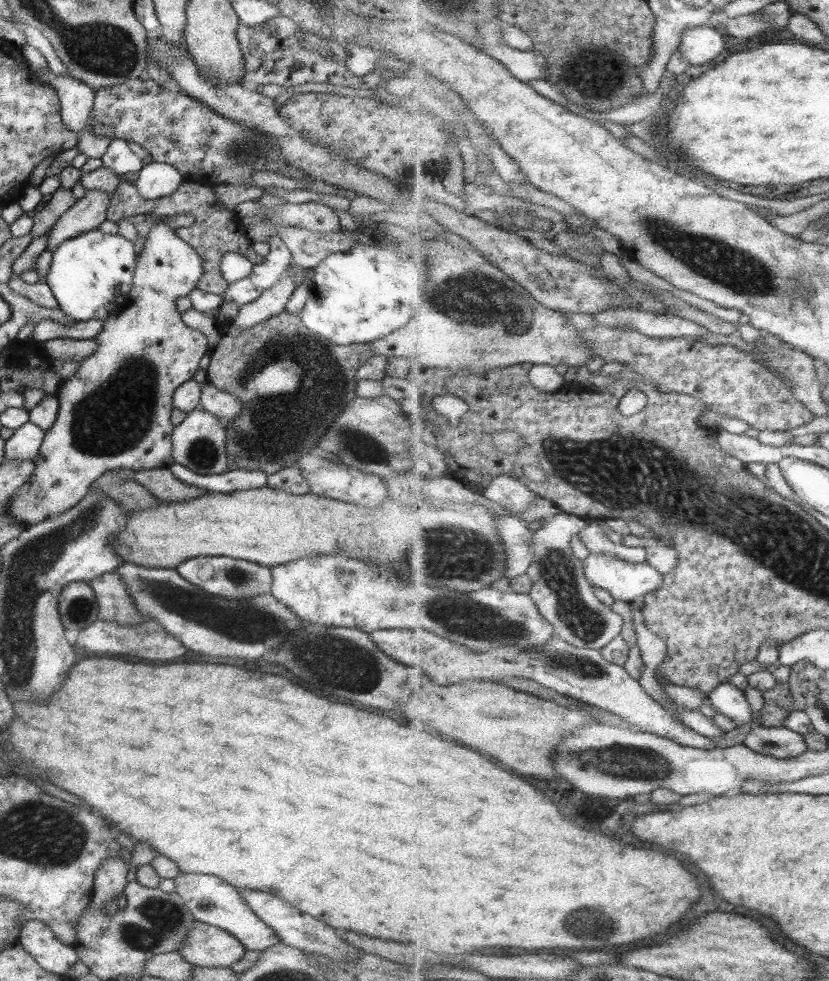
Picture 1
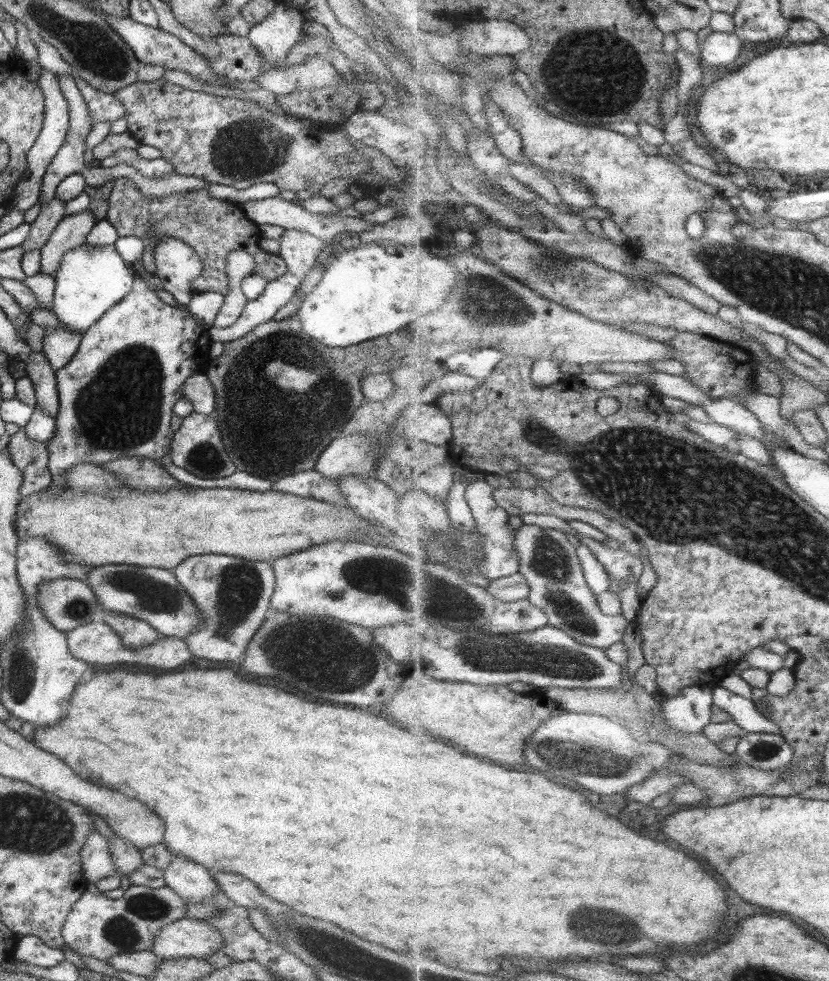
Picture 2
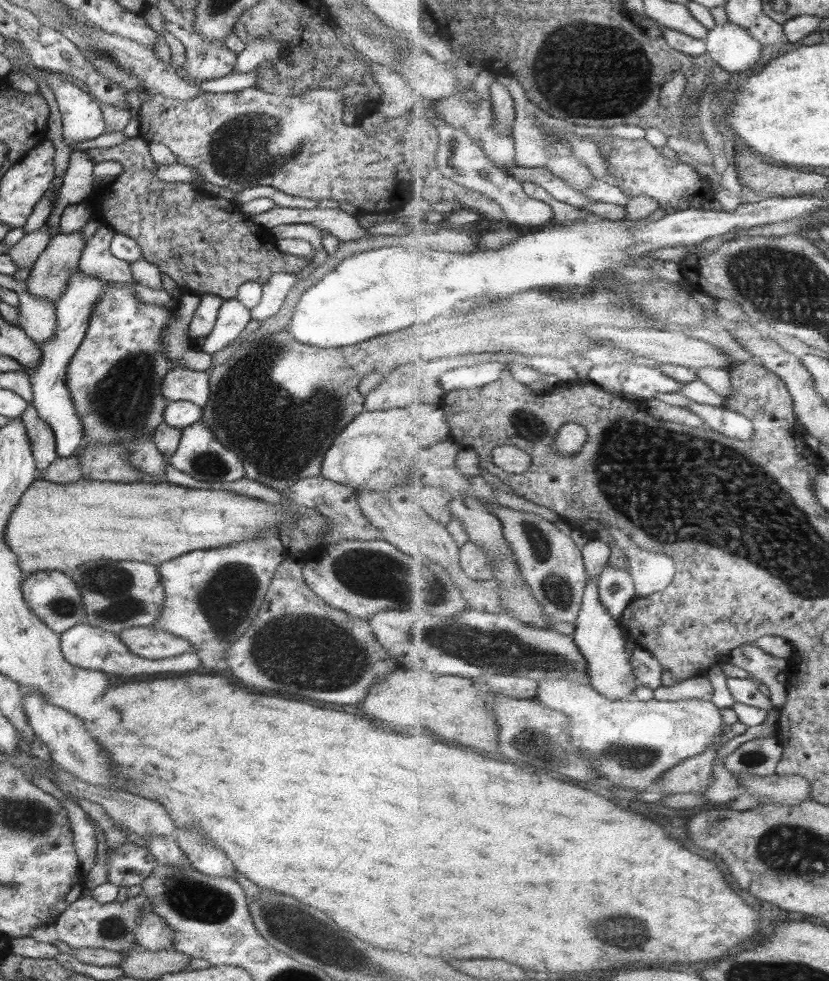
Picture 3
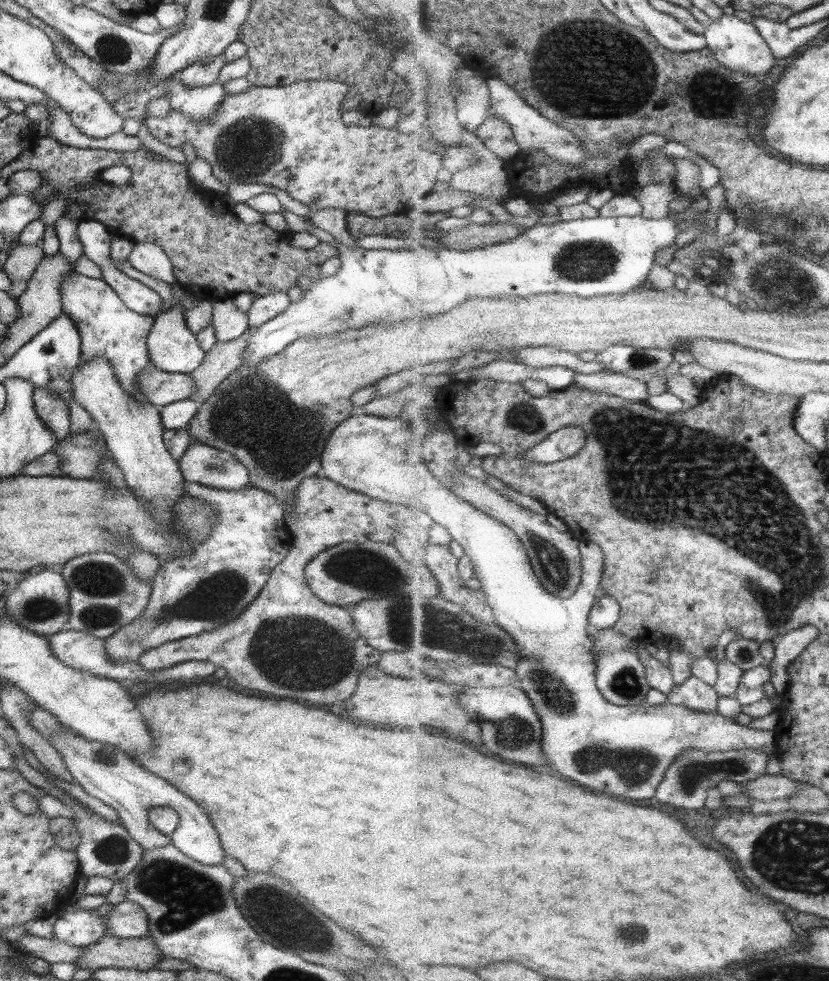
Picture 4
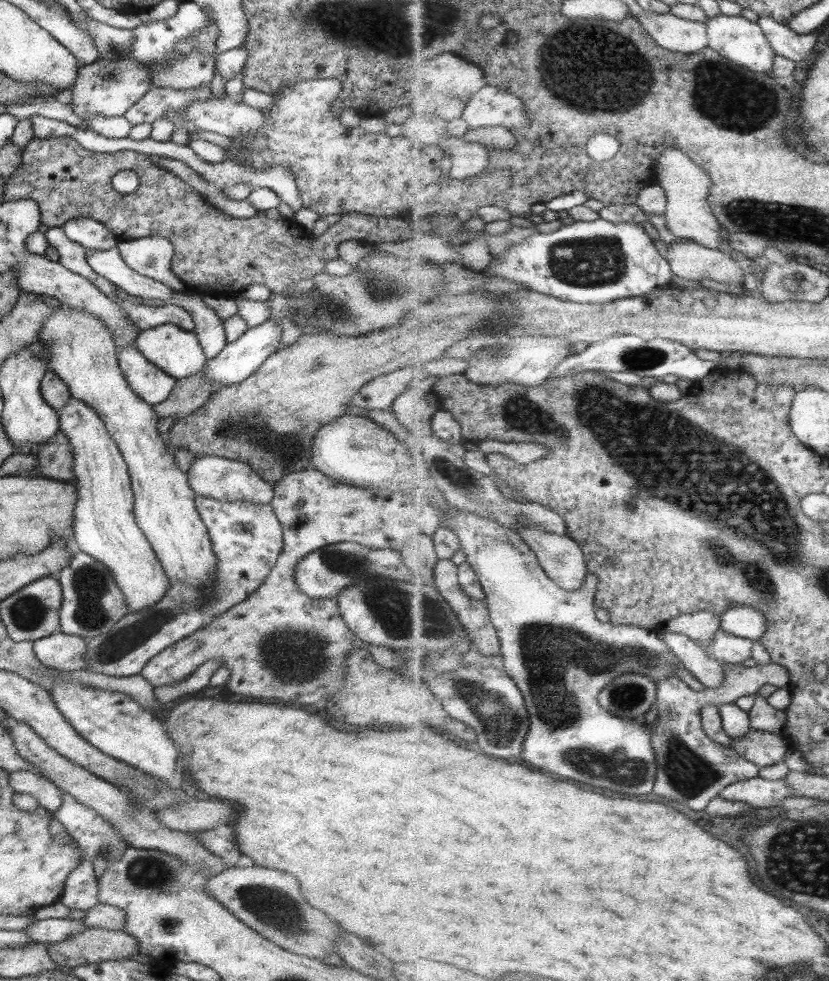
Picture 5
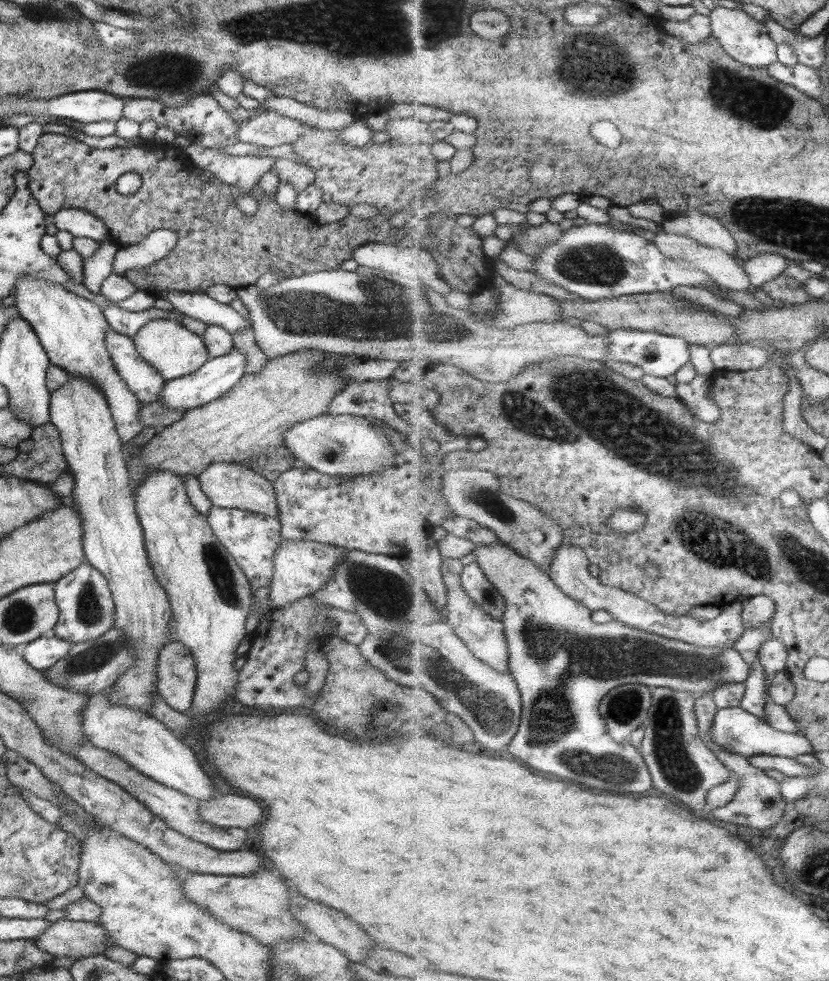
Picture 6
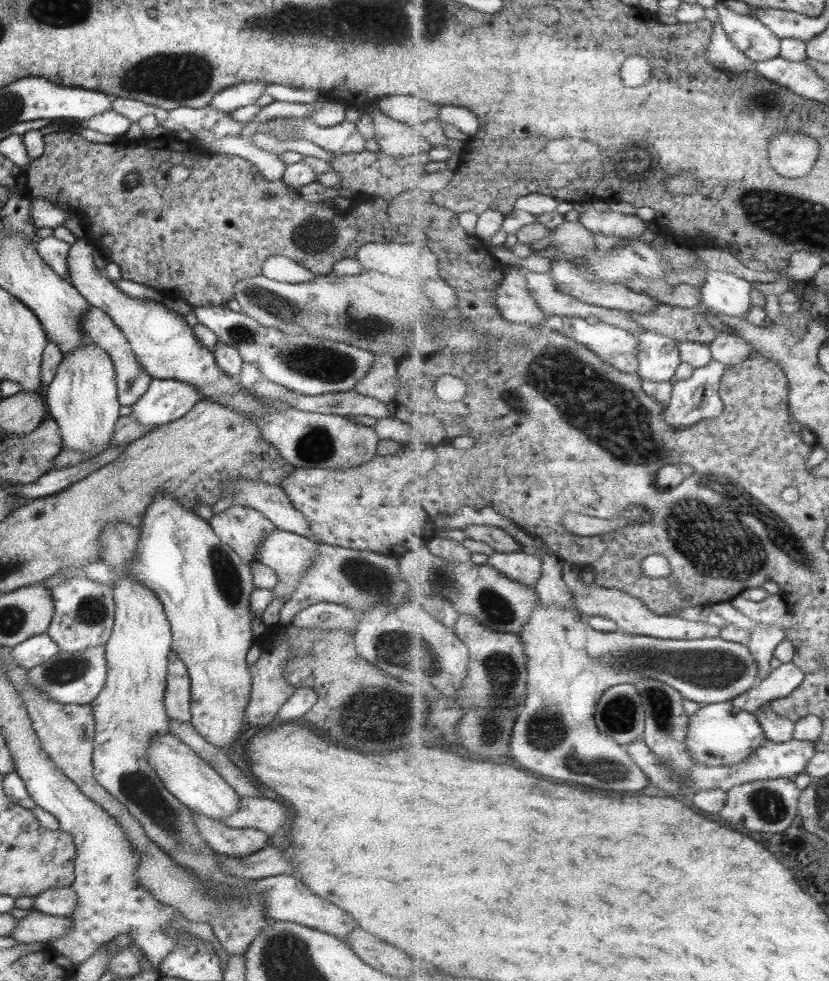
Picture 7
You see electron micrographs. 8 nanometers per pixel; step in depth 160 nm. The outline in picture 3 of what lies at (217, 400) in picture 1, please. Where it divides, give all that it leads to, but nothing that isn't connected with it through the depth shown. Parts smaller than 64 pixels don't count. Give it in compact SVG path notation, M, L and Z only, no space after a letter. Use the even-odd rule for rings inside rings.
M176 366L164 375L160 391L168 401L185 400L202 409L210 395L208 372Z

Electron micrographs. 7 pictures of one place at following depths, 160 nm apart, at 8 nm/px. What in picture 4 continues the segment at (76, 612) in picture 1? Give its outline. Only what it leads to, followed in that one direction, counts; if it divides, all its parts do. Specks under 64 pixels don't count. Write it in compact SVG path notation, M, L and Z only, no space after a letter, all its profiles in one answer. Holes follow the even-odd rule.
M37 569L17 582L13 592L3 602L3 608L7 616L19 623L19 626L46 636L55 634L66 626L70 617L67 599L69 599L69 592L63 577L49 569Z

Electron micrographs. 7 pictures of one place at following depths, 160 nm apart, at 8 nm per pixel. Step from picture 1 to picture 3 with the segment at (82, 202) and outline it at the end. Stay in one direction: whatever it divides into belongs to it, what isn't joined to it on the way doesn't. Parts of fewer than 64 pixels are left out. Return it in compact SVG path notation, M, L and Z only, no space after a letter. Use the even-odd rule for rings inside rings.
M81 230L52 236L30 268L26 280L27 290L33 296L54 304L70 274L78 270L83 247Z

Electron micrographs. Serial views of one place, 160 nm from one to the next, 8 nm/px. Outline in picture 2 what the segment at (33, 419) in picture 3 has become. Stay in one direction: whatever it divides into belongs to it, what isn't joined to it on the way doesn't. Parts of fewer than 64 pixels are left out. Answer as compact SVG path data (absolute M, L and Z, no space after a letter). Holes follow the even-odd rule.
M20 428L15 434L10 435L6 451L11 464L20 472L18 500L44 490L50 483L49 469L46 467L46 442L29 440Z

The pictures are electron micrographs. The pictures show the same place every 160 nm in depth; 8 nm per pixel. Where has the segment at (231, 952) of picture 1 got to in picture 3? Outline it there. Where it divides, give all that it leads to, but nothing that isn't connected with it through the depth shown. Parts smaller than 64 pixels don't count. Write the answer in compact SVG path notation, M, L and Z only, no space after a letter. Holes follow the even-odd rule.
M142 912L134 927L136 944L145 950L165 950L174 942L174 930L153 912Z

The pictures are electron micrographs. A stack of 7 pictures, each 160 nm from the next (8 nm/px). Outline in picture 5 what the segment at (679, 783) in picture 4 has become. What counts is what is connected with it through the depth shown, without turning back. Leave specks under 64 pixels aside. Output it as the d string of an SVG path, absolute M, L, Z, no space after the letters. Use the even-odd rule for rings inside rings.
M779 664L749 666L725 666L725 680L719 688L706 687L702 691L689 688L679 676L669 676L665 680L658 681L658 699L655 703L659 714L655 727L653 727L652 743L658 756L658 773L654 786L654 794L673 801L680 802L693 811L707 810L710 802L720 796L720 792L730 784L755 778L759 776L759 768L754 762L743 758L733 747L715 742L703 728L701 709L706 704L725 705L734 703L745 695L755 695L765 684L773 684L778 688L785 688L790 684L790 676L787 668Z

